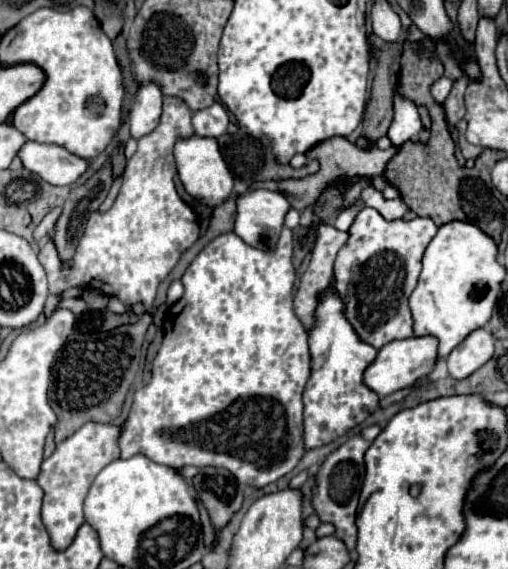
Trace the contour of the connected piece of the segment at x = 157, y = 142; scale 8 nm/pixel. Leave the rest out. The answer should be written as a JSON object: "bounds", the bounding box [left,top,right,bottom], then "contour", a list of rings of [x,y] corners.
{"bounds":[39,97,199,313],"contour":[[[165,97],[163,101],[163,115],[161,123],[157,125],[155,131],[139,139],[139,147],[135,155],[127,161],[125,173],[123,173],[123,185],[121,191],[113,203],[113,207],[107,213],[95,213],[91,215],[83,237],[79,241],[77,253],[75,253],[75,265],[73,267],[61,267],[61,261],[57,257],[53,241],[41,247],[39,251],[39,263],[47,271],[49,279],[49,291],[51,293],[61,293],[73,285],[83,285],[83,287],[97,287],[105,295],[115,295],[119,297],[125,305],[135,305],[143,303],[147,313],[155,313],[153,299],[157,293],[159,283],[169,275],[169,271],[177,265],[181,253],[189,249],[197,237],[199,237],[199,223],[189,205],[181,201],[177,195],[173,177],[175,177],[175,159],[173,159],[173,145],[177,139],[189,139],[193,135],[193,125],[191,125],[191,109],[179,99],[179,97]]]}

